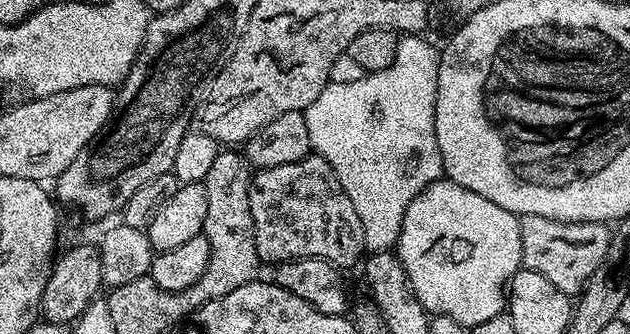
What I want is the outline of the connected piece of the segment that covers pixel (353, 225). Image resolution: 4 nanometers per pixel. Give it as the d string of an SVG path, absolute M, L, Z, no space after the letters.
M309 155L298 162L258 169L250 179L250 210L258 260L265 264L267 261L270 267L305 257L319 257L339 267L347 267L346 265L356 264L358 260L359 264L367 252L364 227L360 227L360 215L356 215L352 199L348 199L344 187L340 187L340 179L336 179L332 167L323 157Z

